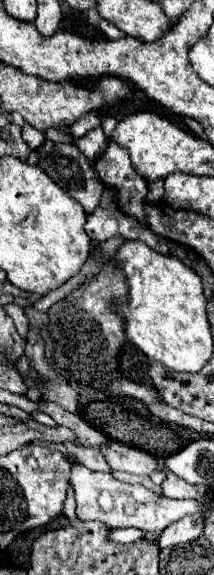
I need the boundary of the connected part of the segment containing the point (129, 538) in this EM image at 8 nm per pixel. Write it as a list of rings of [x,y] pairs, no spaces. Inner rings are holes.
[[[136,528],[111,529],[109,539],[116,543],[128,544],[144,536],[144,532]]]

